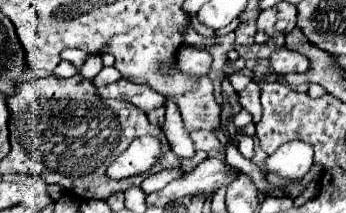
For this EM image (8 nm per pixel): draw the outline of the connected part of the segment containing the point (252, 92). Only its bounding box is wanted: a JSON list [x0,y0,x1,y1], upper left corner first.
[240,81,262,123]

